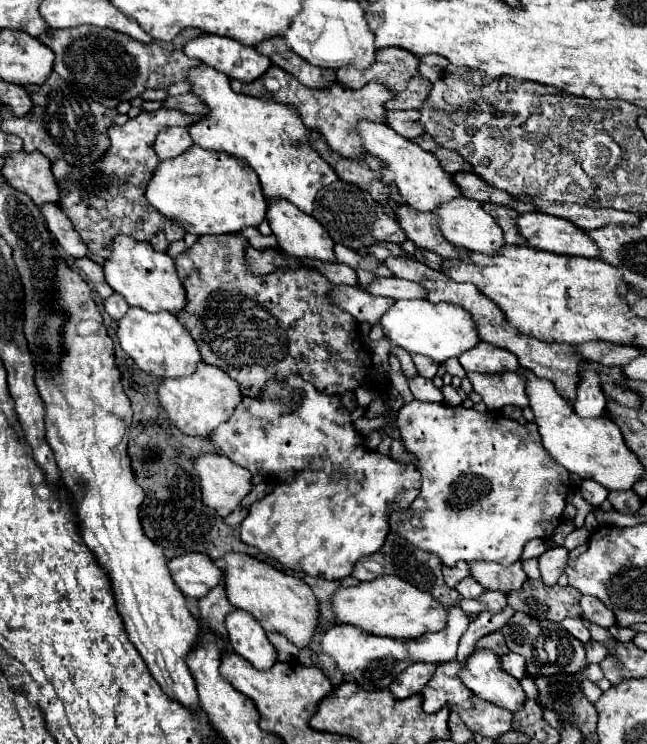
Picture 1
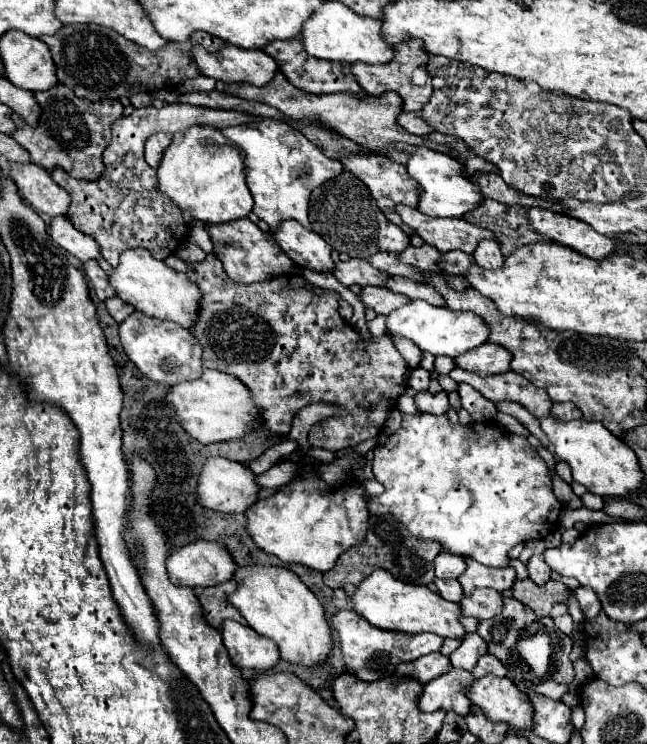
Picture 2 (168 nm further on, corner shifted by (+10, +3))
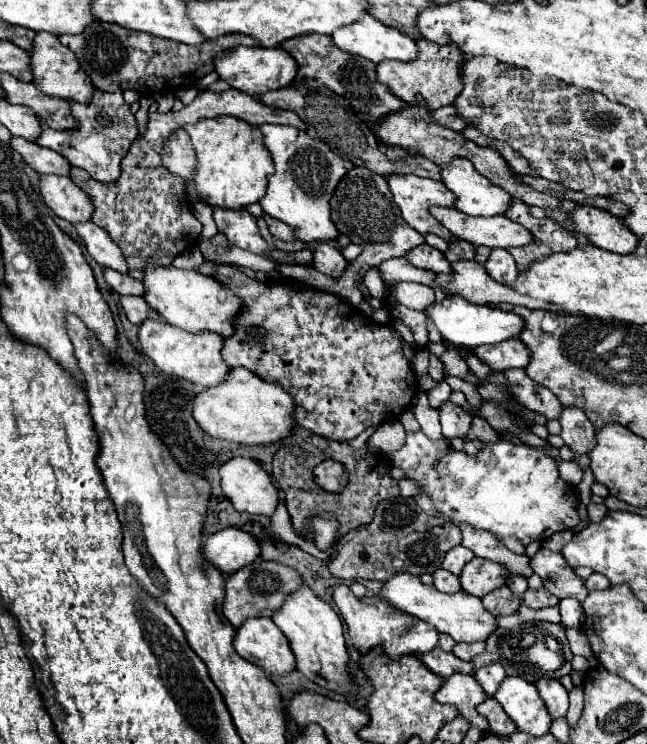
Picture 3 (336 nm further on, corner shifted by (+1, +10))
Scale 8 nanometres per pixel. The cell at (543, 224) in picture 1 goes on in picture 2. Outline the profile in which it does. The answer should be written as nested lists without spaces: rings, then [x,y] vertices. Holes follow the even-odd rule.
[[[534,207],[528,211],[528,217],[530,217],[534,231],[538,231],[546,239],[566,245],[590,259],[604,259],[604,257],[616,253],[616,249],[618,249],[618,247],[614,247],[612,237],[598,235],[588,223],[578,221],[570,215]]]

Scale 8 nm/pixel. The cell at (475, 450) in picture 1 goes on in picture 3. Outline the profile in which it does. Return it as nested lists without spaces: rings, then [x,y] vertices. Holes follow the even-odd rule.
[[[415,430],[407,434],[405,446],[397,452],[387,454],[395,468],[405,472],[405,478],[415,482],[421,494],[413,496],[415,504],[429,516],[443,514],[453,524],[467,524],[475,530],[485,530],[497,538],[517,538],[523,546],[533,540],[547,540],[555,532],[571,530],[581,520],[577,514],[577,496],[575,488],[565,484],[559,476],[557,462],[525,444],[515,444],[507,438],[499,438],[497,442],[487,442],[477,454],[469,456],[465,450],[455,450],[445,436],[439,440],[431,440],[423,430]]]

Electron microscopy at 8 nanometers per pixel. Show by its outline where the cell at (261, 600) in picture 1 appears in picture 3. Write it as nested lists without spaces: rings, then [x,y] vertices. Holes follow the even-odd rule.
[[[301,584],[295,592],[287,594],[283,606],[275,610],[271,616],[273,622],[281,628],[281,632],[287,636],[291,650],[297,658],[297,670],[303,672],[309,680],[315,684],[335,690],[335,692],[351,692],[355,686],[347,678],[347,648],[345,648],[345,636],[343,636],[343,624],[335,610],[321,600],[307,584]]]

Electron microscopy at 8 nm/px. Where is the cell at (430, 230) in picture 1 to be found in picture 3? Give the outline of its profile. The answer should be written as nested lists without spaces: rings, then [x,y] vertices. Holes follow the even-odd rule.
[[[431,208],[431,216],[435,216],[455,238],[467,240],[473,246],[489,246],[489,248],[511,248],[529,244],[531,234],[517,222],[505,216],[491,218],[471,218],[455,208]]]

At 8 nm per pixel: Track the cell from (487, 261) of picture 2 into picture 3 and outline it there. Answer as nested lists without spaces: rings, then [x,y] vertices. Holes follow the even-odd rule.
[[[493,248],[491,250],[489,260],[485,262],[485,268],[487,268],[487,274],[501,284],[509,284],[511,280],[515,280],[517,272],[519,272],[513,256],[503,248]]]

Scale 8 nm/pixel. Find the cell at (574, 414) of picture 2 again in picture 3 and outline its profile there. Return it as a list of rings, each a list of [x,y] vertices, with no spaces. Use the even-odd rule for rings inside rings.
[[[565,408],[559,416],[561,438],[565,444],[579,454],[587,454],[595,446],[595,428],[587,414],[579,408]]]

